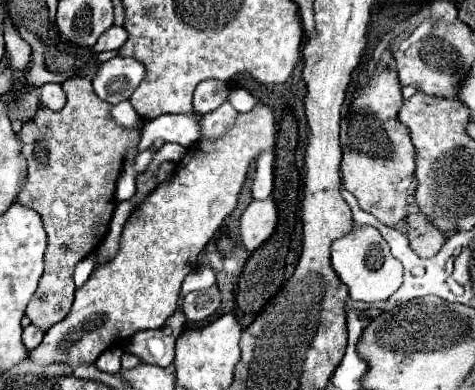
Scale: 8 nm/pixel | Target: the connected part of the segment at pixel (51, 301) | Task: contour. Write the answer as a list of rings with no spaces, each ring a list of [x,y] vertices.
[[[73,77],[67,79],[67,109],[63,111],[47,111],[45,107],[39,107],[39,115],[31,123],[25,123],[19,139],[23,143],[23,155],[27,159],[27,183],[17,195],[17,203],[21,203],[27,209],[33,209],[41,215],[45,231],[49,235],[49,247],[45,253],[45,273],[39,281],[39,287],[29,301],[27,317],[33,325],[43,327],[47,331],[65,315],[69,313],[73,305],[73,269],[75,265],[85,259],[99,243],[103,241],[113,209],[115,209],[115,183],[121,175],[121,167],[125,161],[125,153],[133,141],[139,139],[139,131],[127,131],[125,127],[119,127],[111,119],[111,105],[103,99],[99,99],[91,87],[89,79]]]

